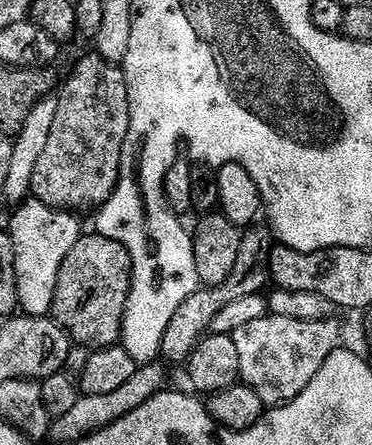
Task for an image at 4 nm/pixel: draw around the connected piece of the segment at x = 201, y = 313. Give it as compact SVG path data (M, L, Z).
M251 227L243 233L237 264L233 267L233 275L229 275L225 283L221 283L215 289L201 287L193 295L189 295L189 299L185 299L181 307L177 307L173 320L169 322L169 327L165 327L161 350L164 362L172 361L173 364L182 366L191 357L191 352L198 347L199 342L211 333L213 319L217 319L217 315L224 310L227 304L237 299L245 299L245 295L263 293L266 290L266 285L269 285L270 251L273 247L273 237L266 228L263 228L264 230L259 228Z

